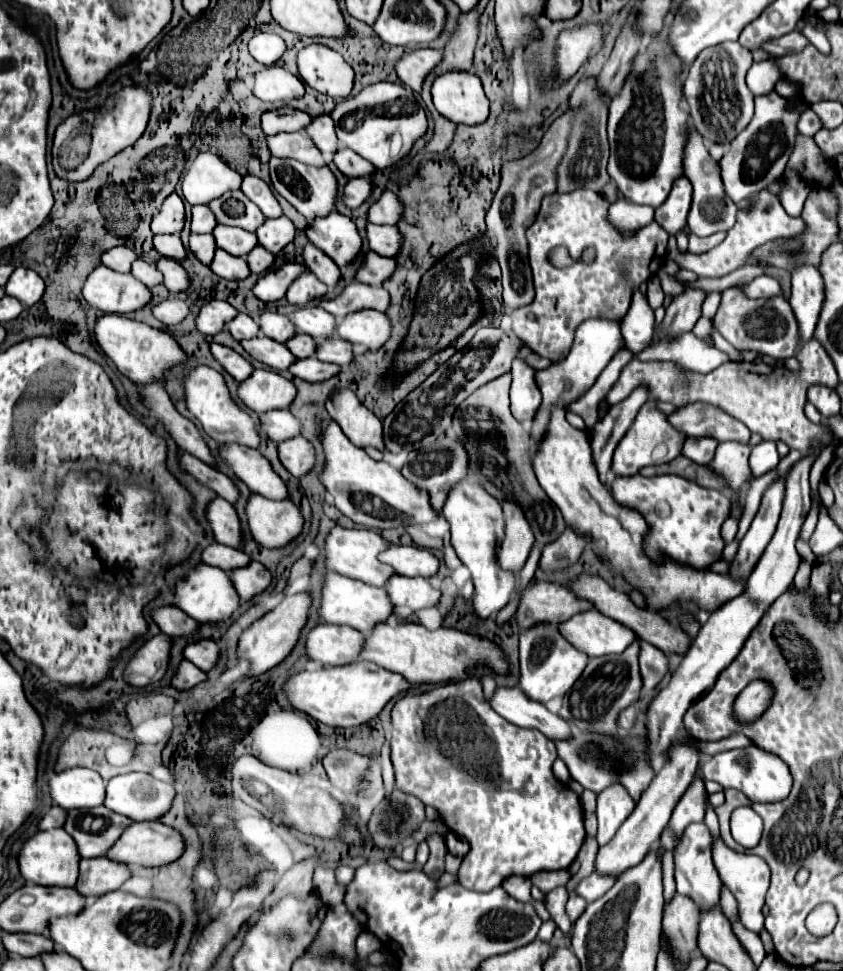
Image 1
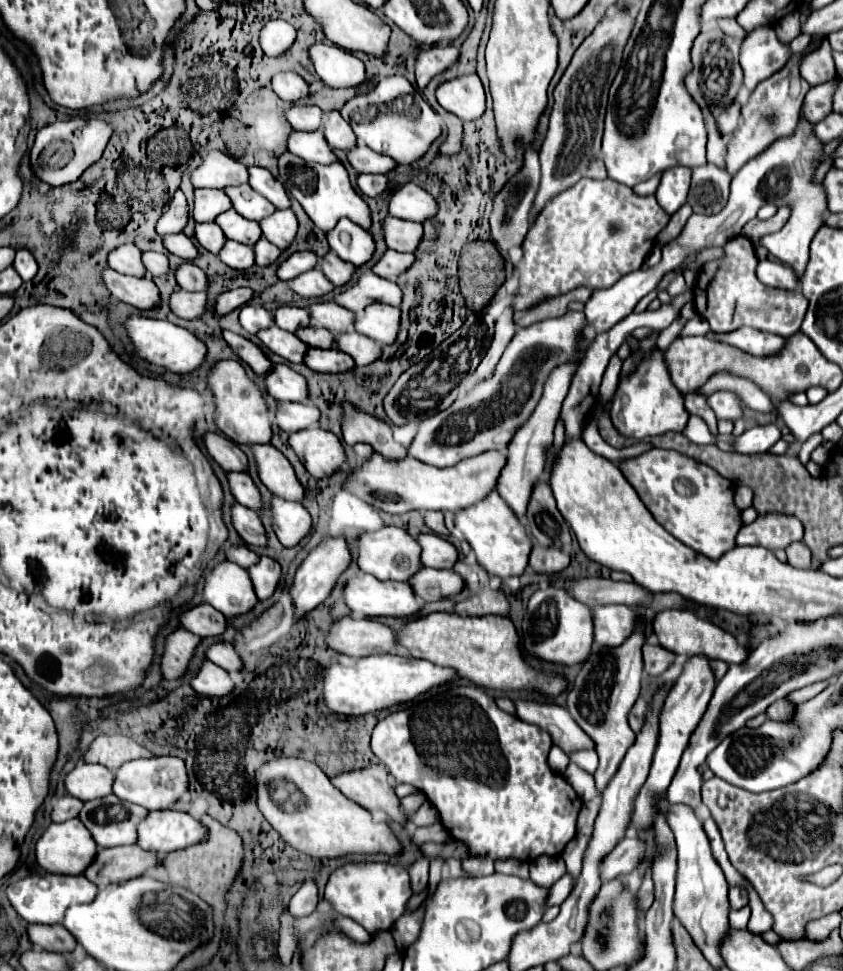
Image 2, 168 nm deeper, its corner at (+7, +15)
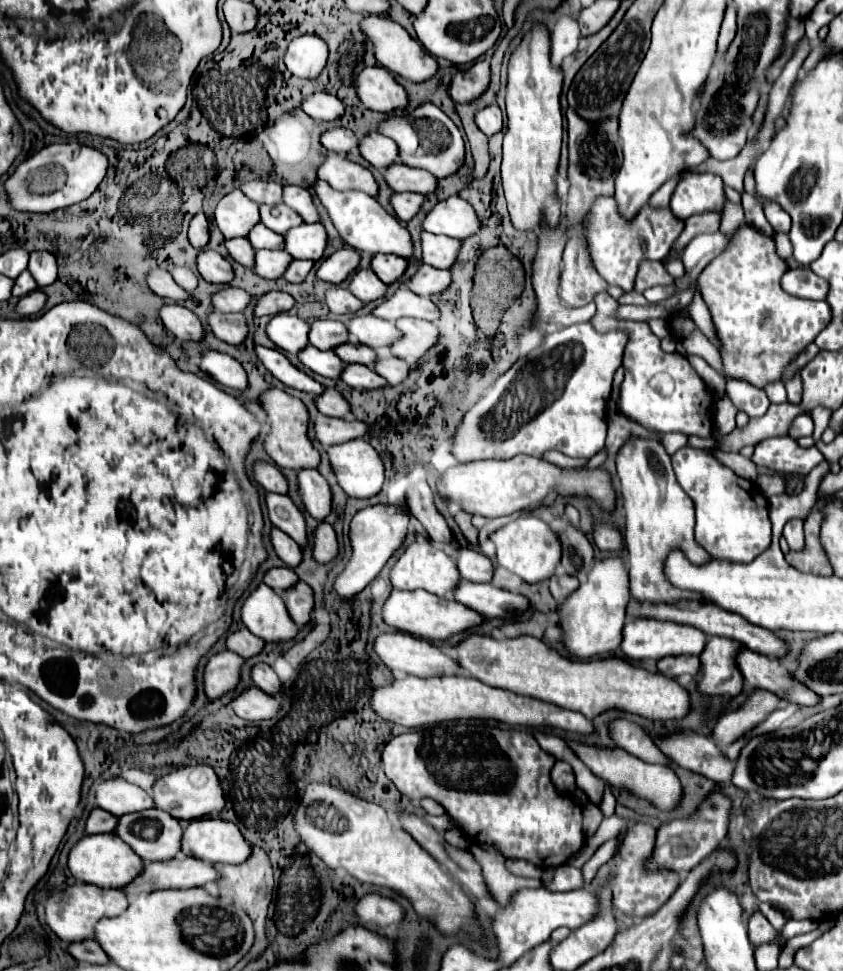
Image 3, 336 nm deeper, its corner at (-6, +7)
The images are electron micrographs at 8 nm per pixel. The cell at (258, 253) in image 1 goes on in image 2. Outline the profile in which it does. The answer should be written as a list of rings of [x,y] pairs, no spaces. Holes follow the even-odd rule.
[[[264,237],[254,245],[254,251],[256,251],[256,263],[260,267],[276,263],[280,259],[280,255],[282,255],[282,251],[276,245],[272,245],[270,241],[266,241]]]

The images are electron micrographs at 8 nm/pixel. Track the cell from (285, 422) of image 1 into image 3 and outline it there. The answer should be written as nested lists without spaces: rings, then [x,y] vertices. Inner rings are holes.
[[[319,415],[313,423],[313,431],[315,431],[315,439],[325,445],[337,445],[343,441],[351,441],[351,439],[361,439],[367,431],[369,425],[355,421],[351,417],[327,417],[327,415]]]

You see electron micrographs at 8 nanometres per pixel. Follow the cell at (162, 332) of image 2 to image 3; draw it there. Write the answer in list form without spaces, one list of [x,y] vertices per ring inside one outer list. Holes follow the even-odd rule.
[[[205,351],[199,359],[199,367],[215,383],[219,383],[223,387],[237,389],[237,391],[247,387],[247,375],[245,375],[243,367],[229,355],[223,355],[217,351]]]

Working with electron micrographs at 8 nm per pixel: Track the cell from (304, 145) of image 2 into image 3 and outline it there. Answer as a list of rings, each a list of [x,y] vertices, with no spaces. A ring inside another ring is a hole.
[[[327,151],[323,163],[317,169],[317,177],[327,181],[333,189],[361,189],[365,193],[377,195],[377,183],[369,169],[361,167],[359,163],[347,159],[341,153]]]

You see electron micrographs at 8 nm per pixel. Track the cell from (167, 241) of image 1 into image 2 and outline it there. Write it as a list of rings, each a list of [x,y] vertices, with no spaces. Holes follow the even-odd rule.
[[[184,233],[164,235],[162,239],[164,239],[166,249],[168,249],[170,253],[178,255],[178,257],[180,257],[180,259],[184,259],[184,261],[194,261],[194,259],[200,255],[198,247],[196,247],[196,245],[194,245],[194,243],[184,235]]]

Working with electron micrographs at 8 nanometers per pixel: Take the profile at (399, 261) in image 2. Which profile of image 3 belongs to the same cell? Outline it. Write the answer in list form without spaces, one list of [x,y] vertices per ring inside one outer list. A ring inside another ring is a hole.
[[[423,263],[415,271],[415,275],[409,281],[405,281],[405,285],[421,297],[431,297],[431,295],[437,295],[443,289],[447,289],[447,281],[451,281],[447,269],[435,269],[431,265]]]

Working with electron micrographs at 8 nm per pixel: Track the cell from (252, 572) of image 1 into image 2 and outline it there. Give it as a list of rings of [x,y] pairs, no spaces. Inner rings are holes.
[[[260,557],[260,561],[256,565],[252,565],[248,569],[248,573],[252,577],[254,591],[256,591],[258,599],[266,601],[266,599],[270,599],[274,595],[274,591],[278,587],[282,567],[280,567],[278,561],[274,561],[270,557]]]

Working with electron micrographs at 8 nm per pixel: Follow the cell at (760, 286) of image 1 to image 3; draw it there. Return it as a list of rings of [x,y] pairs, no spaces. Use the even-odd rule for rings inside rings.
[[[809,267],[789,269],[781,279],[781,287],[785,293],[801,299],[823,299],[827,295],[827,281],[817,277]]]

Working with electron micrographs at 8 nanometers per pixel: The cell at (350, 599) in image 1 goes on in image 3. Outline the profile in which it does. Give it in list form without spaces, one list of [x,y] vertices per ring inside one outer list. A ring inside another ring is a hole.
[[[393,589],[387,601],[383,603],[383,621],[399,631],[411,633],[421,639],[447,639],[453,633],[461,633],[469,627],[475,627],[483,621],[483,615],[477,615],[473,609],[459,605],[457,601],[449,601],[427,591],[399,591]]]

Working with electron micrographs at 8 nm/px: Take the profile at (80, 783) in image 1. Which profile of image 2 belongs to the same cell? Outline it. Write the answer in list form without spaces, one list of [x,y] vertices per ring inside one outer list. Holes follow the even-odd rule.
[[[82,763],[66,777],[66,789],[80,801],[92,801],[94,797],[106,797],[112,793],[114,773],[104,765]]]

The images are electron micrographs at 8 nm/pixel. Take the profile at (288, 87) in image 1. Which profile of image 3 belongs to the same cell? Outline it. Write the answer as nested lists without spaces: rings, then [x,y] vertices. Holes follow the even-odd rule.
[[[313,93],[305,97],[301,103],[301,109],[309,117],[321,119],[321,121],[335,121],[345,113],[345,105],[331,93]]]

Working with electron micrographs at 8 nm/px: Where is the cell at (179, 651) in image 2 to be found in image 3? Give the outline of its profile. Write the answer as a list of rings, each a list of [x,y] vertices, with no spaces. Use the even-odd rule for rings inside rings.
[[[233,651],[213,653],[207,659],[205,671],[203,671],[203,689],[209,699],[215,699],[229,689],[235,689],[239,681],[239,667],[243,665],[243,659],[235,655]]]

